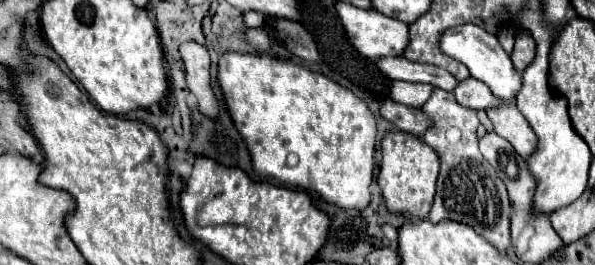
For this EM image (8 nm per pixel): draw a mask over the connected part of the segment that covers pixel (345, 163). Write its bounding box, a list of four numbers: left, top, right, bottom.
[217,53,377,211]

